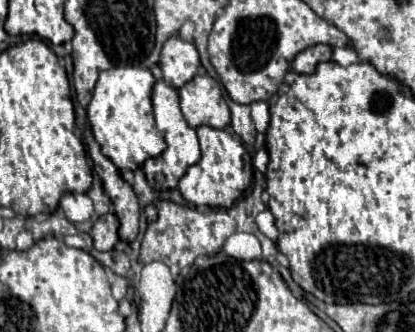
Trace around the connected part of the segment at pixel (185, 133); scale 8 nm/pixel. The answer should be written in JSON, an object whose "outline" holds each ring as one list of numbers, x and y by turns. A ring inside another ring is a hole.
{"outline":[[158,80,154,84,152,90,152,106,154,106,154,116,156,116,156,126,158,130,164,134,168,148,154,158,148,158,142,164,142,170,150,182,150,186,154,186,156,190,166,190,166,188,176,188,178,180,182,178,182,174,186,172,188,166,196,164,200,160,200,148,198,148,198,138,196,138,196,130,188,126,188,122,184,120,180,106,178,106,178,90,174,86,168,86,164,80]]}

